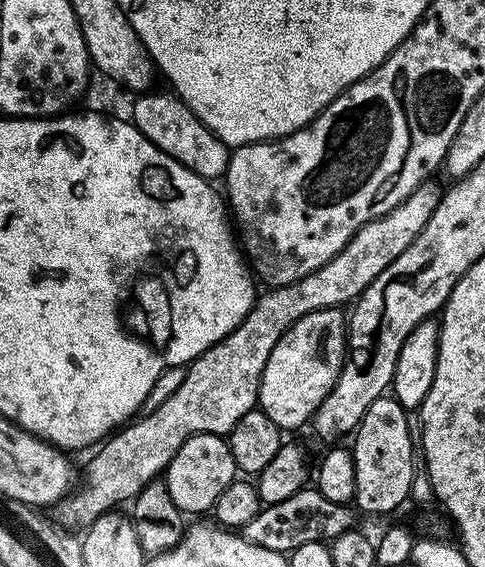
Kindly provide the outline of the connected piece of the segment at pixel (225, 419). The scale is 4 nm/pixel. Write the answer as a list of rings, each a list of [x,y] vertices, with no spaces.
[[[433,182],[419,185],[402,204],[395,206],[395,210],[362,226],[351,238],[351,242],[347,242],[347,246],[343,246],[343,250],[339,250],[339,254],[331,258],[331,262],[319,266],[319,270],[307,274],[302,280],[284,286],[270,287],[265,290],[269,292],[263,293],[262,296],[260,293],[254,299],[253,309],[247,314],[247,318],[243,318],[241,325],[231,330],[227,338],[208,348],[203,355],[198,356],[185,368],[183,386],[179,386],[179,390],[175,390],[175,394],[171,394],[171,398],[167,398],[167,402],[163,402],[159,410],[145,412],[140,418],[124,425],[92,453],[94,456],[90,458],[89,465],[85,468],[85,481],[82,482],[81,489],[79,484],[76,490],[70,491],[56,505],[56,508],[58,507],[55,513],[56,519],[65,526],[74,526],[73,524],[88,526],[102,513],[121,506],[117,504],[123,503],[124,500],[134,501],[145,486],[152,480],[158,479],[169,467],[171,458],[175,458],[179,446],[183,446],[188,436],[204,432],[216,436],[225,436],[229,433],[235,422],[243,418],[243,414],[252,412],[258,407],[257,391],[261,385],[263,366],[267,366],[267,358],[271,358],[271,350],[275,350],[275,342],[279,342],[279,338],[283,338],[283,334],[291,325],[299,322],[299,318],[315,310],[352,305],[357,297],[363,294],[363,290],[367,290],[367,286],[371,286],[371,282],[375,282],[375,278],[379,278],[379,274],[383,274],[383,270],[387,270],[387,266],[391,266],[391,262],[395,262],[395,258],[399,258],[399,254],[403,254],[403,250],[407,250],[407,246],[415,242],[415,238],[419,238],[423,226],[427,226],[431,214],[435,214],[435,206],[439,206],[442,195],[442,189],[440,187],[437,189]]]

